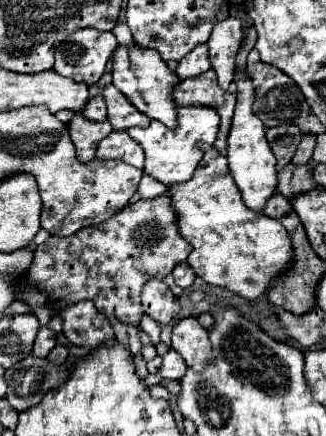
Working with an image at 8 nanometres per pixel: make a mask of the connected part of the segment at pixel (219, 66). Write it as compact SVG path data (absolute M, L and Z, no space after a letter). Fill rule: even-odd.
M227 18L217 22L209 38L209 60L217 74L217 82L223 90L229 88L235 76L235 56L243 42L243 28L239 18Z

